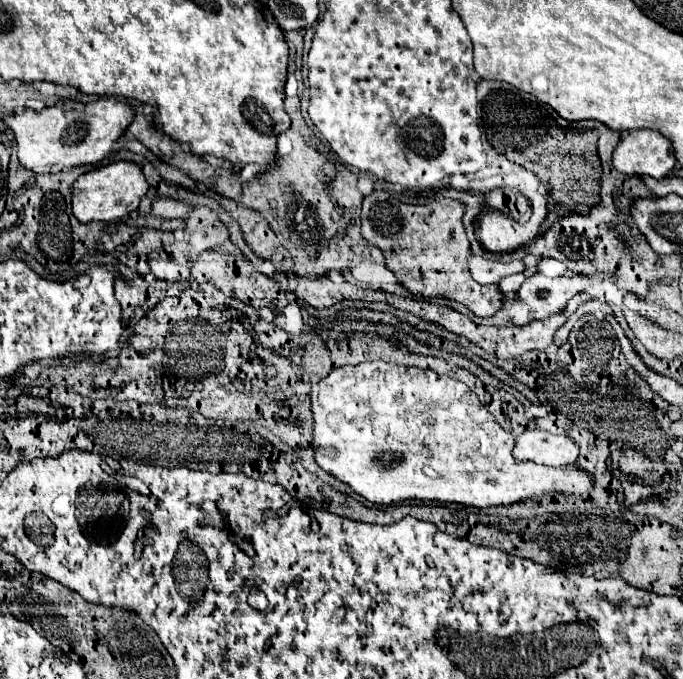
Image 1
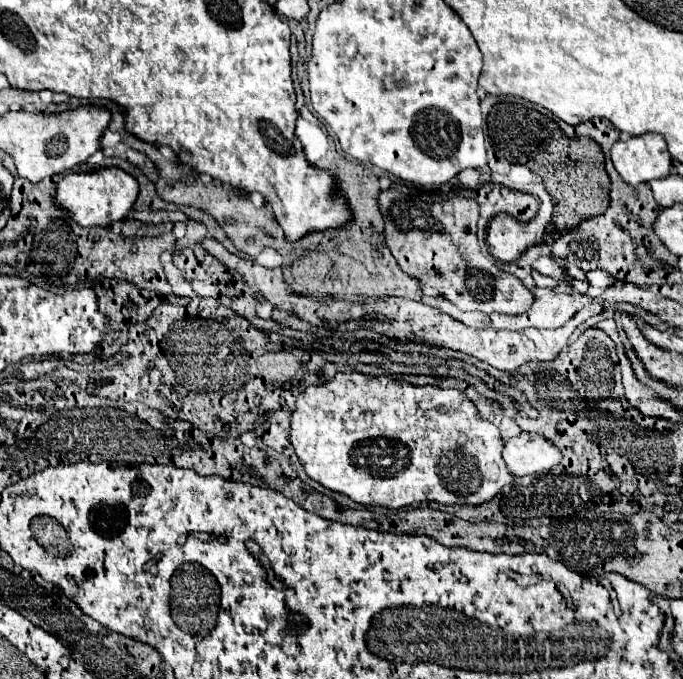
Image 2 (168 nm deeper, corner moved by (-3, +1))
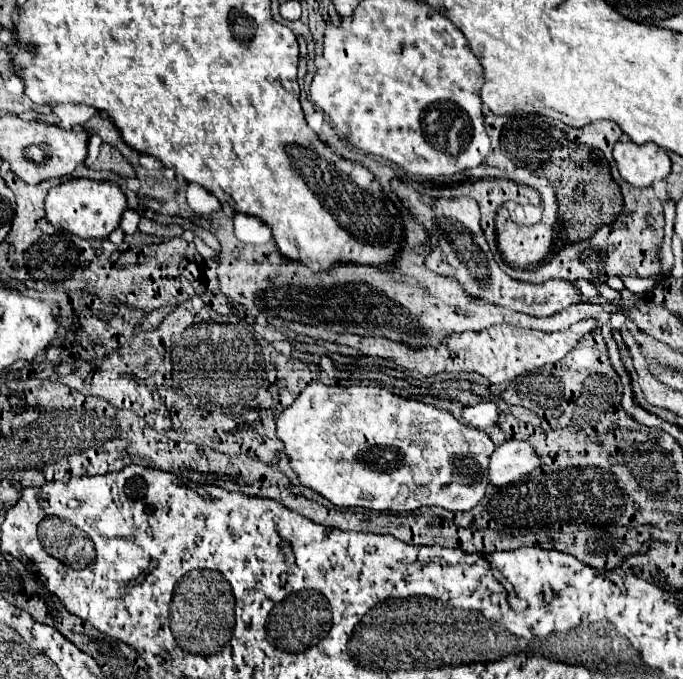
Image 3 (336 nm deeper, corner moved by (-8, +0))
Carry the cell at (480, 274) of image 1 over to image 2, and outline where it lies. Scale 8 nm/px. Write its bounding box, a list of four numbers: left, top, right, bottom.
[533,256,567,280]

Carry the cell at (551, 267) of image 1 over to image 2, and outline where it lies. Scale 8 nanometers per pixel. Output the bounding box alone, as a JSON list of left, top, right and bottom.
[585,270,615,298]

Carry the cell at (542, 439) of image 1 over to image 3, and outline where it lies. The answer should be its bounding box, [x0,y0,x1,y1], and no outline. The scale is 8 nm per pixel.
[488,441,540,485]

